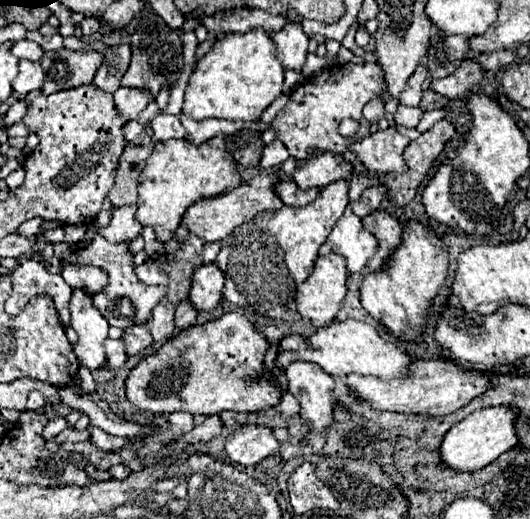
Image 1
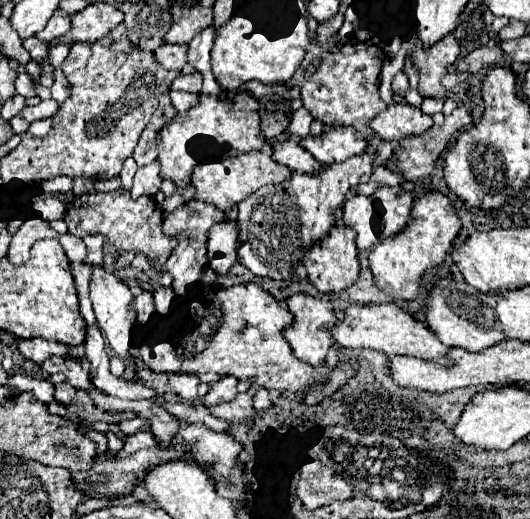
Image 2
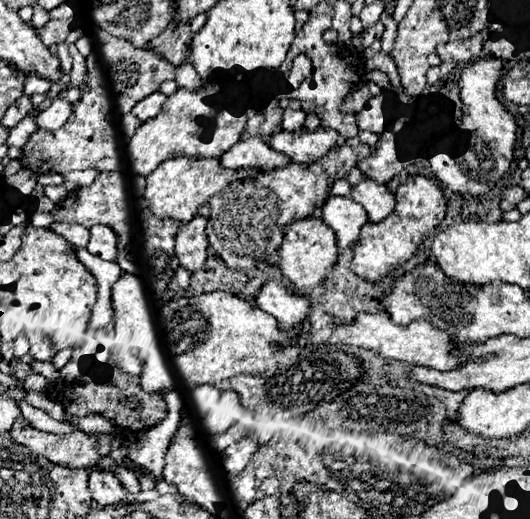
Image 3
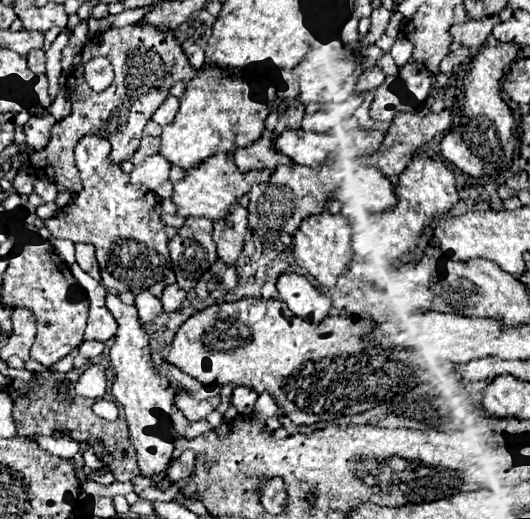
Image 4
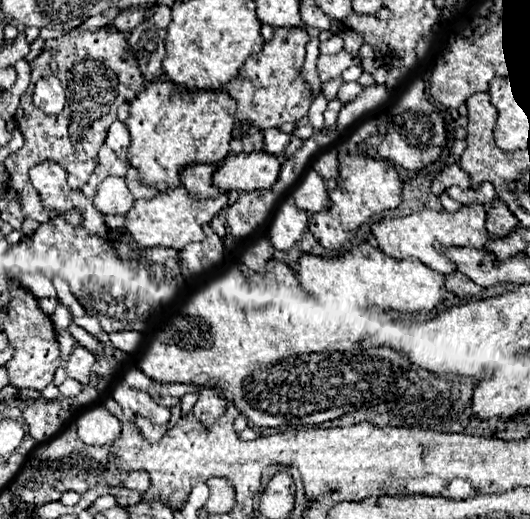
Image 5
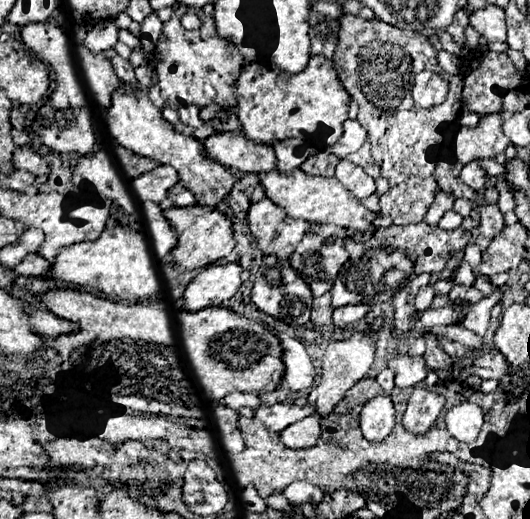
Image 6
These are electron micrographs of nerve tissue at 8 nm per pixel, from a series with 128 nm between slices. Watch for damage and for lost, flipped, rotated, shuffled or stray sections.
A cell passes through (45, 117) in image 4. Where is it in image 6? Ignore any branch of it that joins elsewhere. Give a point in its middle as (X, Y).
(473, 176)

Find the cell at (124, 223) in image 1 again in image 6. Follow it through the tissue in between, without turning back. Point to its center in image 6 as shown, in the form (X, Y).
(351, 177)

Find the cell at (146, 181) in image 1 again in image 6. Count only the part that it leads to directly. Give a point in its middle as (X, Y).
(274, 105)

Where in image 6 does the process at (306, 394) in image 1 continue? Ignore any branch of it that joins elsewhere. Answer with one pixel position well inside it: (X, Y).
(216, 284)

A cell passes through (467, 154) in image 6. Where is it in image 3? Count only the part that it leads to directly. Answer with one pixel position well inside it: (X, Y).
(15, 40)

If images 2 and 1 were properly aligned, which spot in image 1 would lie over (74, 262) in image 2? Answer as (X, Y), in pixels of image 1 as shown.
(61, 305)

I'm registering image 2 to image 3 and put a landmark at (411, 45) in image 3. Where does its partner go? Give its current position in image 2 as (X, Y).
(426, 45)

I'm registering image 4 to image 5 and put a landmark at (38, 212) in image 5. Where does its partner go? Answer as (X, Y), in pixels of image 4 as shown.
(78, 184)

